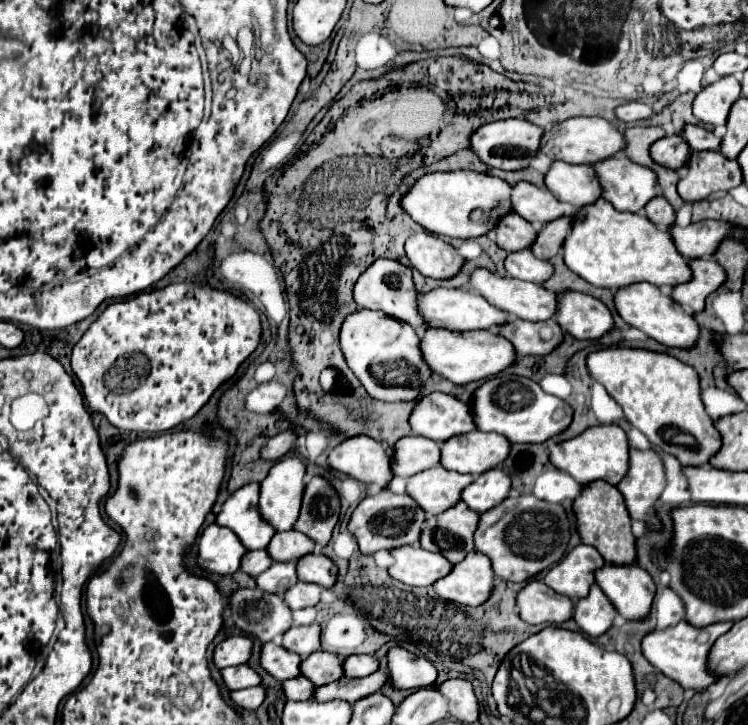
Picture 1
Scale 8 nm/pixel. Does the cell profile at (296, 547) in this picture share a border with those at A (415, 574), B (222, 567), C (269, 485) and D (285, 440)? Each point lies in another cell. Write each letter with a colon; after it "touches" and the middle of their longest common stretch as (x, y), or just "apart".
A: apart
B: apart
C: touches (284, 530)
D: apart

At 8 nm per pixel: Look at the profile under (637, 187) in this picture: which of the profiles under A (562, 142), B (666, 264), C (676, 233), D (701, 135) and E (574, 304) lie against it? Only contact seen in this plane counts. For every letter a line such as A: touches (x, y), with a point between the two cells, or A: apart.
A: touches (604, 158)
B: touches (616, 208)
C: apart
D: apart
E: apart

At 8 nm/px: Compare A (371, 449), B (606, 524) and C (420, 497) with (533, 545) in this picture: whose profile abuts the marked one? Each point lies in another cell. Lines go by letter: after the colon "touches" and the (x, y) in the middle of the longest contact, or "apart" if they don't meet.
A: apart
B: touches (575, 520)
C: apart

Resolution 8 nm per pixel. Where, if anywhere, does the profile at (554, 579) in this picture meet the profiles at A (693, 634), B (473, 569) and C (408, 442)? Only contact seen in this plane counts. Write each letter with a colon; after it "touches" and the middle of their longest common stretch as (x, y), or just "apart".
A: apart
B: apart
C: apart

